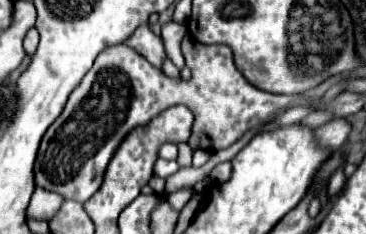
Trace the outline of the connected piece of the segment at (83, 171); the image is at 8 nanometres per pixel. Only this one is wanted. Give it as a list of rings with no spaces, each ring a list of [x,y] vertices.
[[[187,34],[181,42],[181,52],[185,56],[185,64],[191,68],[191,80],[165,76],[161,70],[153,68],[145,58],[141,58],[139,52],[135,52],[127,44],[107,46],[97,56],[93,68],[85,74],[81,84],[71,92],[61,116],[45,132],[41,146],[39,146],[39,152],[37,152],[37,164],[35,164],[37,186],[53,190],[53,192],[61,194],[63,198],[87,202],[99,190],[103,176],[105,176],[105,170],[107,170],[115,150],[119,148],[119,144],[125,140],[125,136],[131,130],[135,130],[137,126],[149,124],[151,118],[155,118],[161,110],[167,110],[169,106],[183,104],[195,114],[192,134],[187,143],[193,150],[203,148],[203,150],[213,152],[213,150],[229,148],[249,128],[261,124],[263,120],[267,120],[269,116],[279,112],[281,108],[285,108],[289,104],[309,104],[309,102],[303,102],[301,96],[277,96],[277,94],[269,94],[269,92],[263,92],[263,90],[251,86],[243,78],[243,74],[235,68],[235,64],[231,62],[231,50],[227,46],[197,44],[197,41]]]

